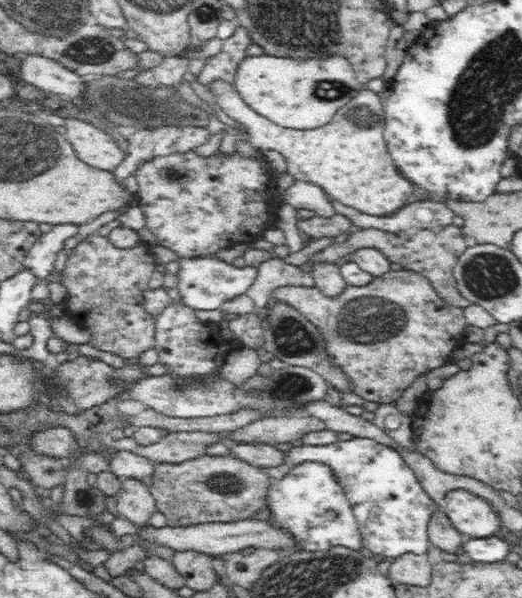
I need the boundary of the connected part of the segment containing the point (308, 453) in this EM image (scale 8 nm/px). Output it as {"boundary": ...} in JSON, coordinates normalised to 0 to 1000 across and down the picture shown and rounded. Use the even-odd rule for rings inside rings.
{"boundary":[[[678,731],[661,737],[648,734],[642,741],[625,746],[561,746],[542,756],[542,771],[557,781],[584,771],[615,771],[634,779],[653,814],[661,819],[678,863],[684,866],[693,911],[713,925],[741,933],[759,933],[780,923],[799,928],[814,926],[828,913],[820,885],[831,861],[847,855],[847,844],[833,839],[814,821],[801,794],[772,768],[770,758],[753,746],[697,731]]]}

